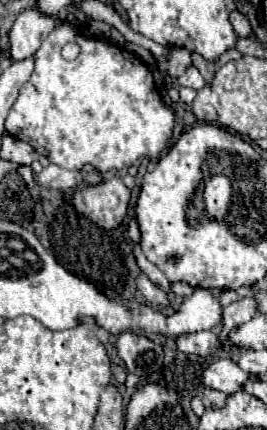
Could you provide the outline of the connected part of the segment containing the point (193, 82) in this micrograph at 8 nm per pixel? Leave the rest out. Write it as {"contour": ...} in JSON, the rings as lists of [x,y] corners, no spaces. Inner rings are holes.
{"contour":[[[192,65],[187,68],[184,74],[177,78],[177,82],[179,86],[189,86],[193,90],[199,90],[199,88],[205,86],[205,80],[201,78],[199,71]]]}

